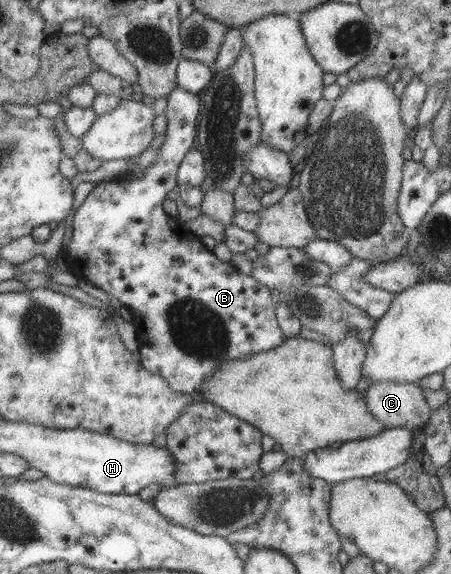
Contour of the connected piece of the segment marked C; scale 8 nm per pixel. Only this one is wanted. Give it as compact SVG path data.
M398 381L370 384L364 394L369 414L383 428L423 429L432 411L417 385Z

